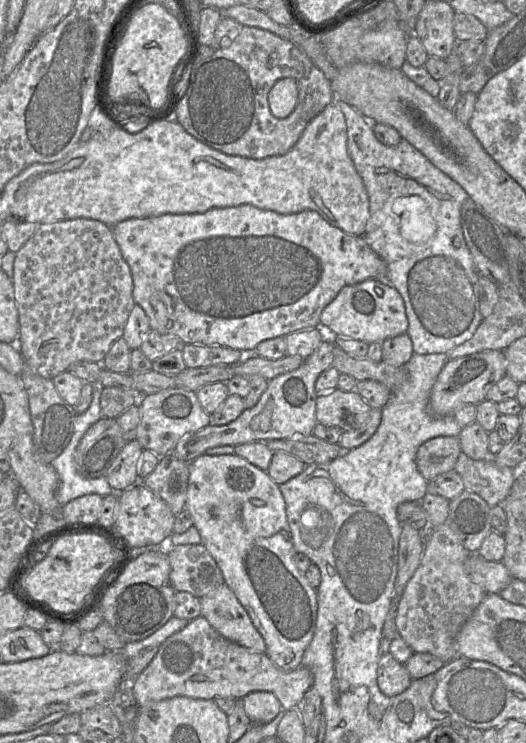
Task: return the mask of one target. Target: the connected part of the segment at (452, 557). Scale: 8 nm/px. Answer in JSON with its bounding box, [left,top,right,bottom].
[395,520,487,664]

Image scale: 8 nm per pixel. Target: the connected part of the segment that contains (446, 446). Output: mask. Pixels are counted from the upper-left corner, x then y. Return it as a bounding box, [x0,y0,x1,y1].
[416,437,462,482]

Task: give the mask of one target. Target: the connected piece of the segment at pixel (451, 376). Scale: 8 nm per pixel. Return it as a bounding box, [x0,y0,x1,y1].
[429,351,506,416]

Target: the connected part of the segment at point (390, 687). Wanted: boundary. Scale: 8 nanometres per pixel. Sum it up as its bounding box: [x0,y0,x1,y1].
[377,652,412,697]

